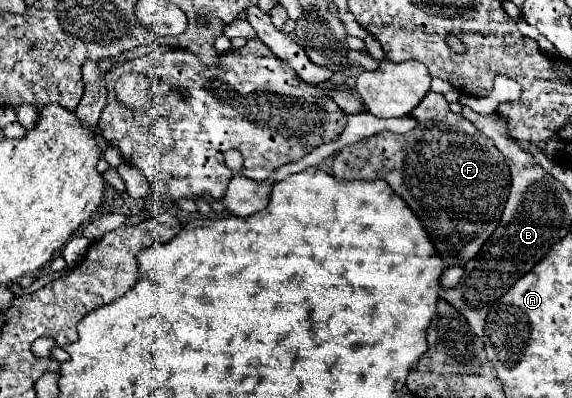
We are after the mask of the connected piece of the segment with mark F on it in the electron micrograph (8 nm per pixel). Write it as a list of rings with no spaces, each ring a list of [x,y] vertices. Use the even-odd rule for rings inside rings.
[[[429,91],[415,107],[417,127],[405,135],[373,135],[341,149],[331,167],[335,179],[383,179],[421,219],[445,267],[463,265],[477,255],[495,231],[507,195],[509,165],[501,151],[463,115],[451,113],[443,95]]]

